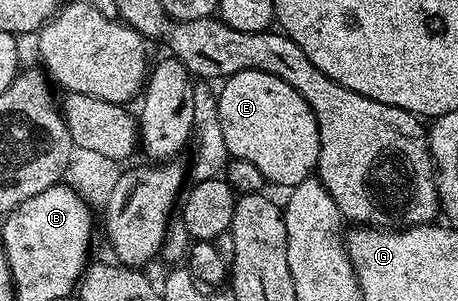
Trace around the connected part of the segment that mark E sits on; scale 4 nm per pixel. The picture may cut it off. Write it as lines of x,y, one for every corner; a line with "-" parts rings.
242,70
220,86
216,105
229,157
258,166
269,185
281,184
284,190
291,190
316,172
320,153
318,122
306,98
294,86
262,70

